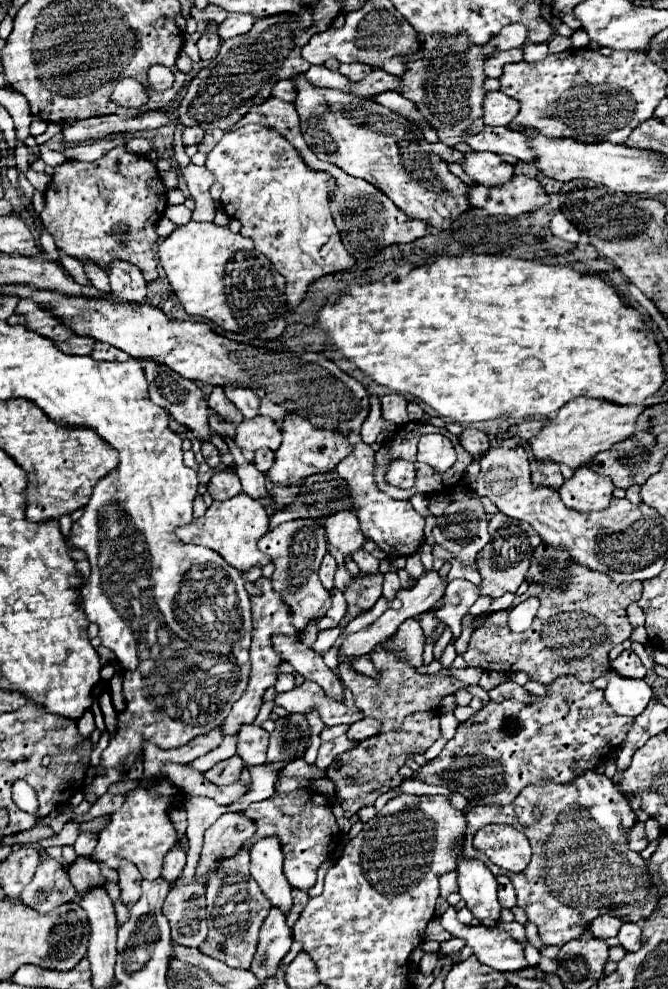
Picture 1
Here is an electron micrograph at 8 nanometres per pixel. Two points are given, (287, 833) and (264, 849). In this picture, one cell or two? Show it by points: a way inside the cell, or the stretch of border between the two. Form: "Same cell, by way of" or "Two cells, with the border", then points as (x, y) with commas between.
Two cells, with the border (249, 850), (254, 843), (262, 840), (263, 836), (277, 837), (284, 856), (283, 872), (287, 877), (288, 885), (291, 885), (292, 889)

